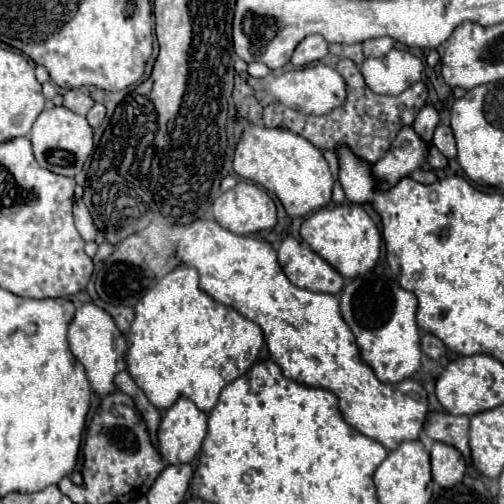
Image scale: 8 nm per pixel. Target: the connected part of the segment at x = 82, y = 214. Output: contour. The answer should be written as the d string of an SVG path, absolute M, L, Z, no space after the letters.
M77 198L75 204L73 204L73 216L75 216L75 228L77 228L77 232L81 234L81 238L83 238L85 242L95 240L97 230L95 230L95 226L93 226L91 214L87 212L87 206L83 204L81 198Z

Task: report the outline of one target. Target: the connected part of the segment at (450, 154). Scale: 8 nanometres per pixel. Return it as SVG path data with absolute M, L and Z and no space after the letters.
M437 126L435 136L433 136L433 144L439 148L439 152L447 158L455 158L457 150L455 150L455 138L453 138L453 130L449 126Z

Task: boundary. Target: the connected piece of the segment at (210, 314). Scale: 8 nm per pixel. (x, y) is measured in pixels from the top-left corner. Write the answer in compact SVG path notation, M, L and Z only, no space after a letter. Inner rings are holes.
M179 266L137 302L135 320L127 332L127 342L127 370L139 384L139 388L143 388L151 404L155 404L159 410L167 410L179 396L187 396L199 410L211 412L223 386L243 376L243 372L247 372L247 368L257 362L259 350L265 340L263 330L255 322L247 320L237 310L219 304L199 288L199 274L195 268Z

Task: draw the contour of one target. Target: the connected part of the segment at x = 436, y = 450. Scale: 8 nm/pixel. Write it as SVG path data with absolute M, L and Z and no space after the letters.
M435 442L431 448L431 474L433 480L441 488L453 488L463 480L465 460L463 456L449 444Z

